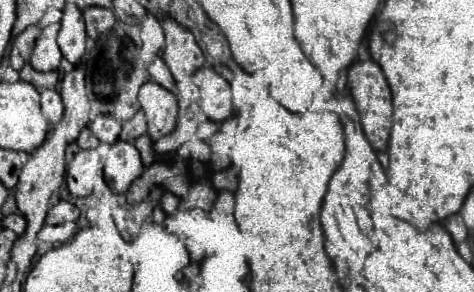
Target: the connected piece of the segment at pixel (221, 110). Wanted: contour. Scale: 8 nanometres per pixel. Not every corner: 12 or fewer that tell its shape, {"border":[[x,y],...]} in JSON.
{"border":[[210,67],[194,73],[200,109],[216,123],[232,117],[230,85]]}

